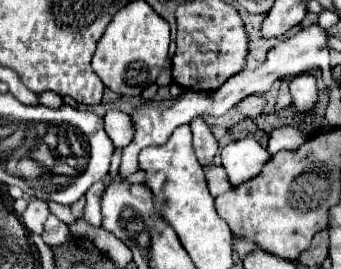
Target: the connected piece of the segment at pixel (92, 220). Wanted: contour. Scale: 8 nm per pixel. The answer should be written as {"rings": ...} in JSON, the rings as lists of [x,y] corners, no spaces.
{"rings":[[[103,181],[96,182],[93,184],[92,194],[86,195],[86,205],[81,214],[81,220],[91,224],[91,226],[101,225],[101,205],[100,199],[103,190],[105,189],[105,184]]]}

